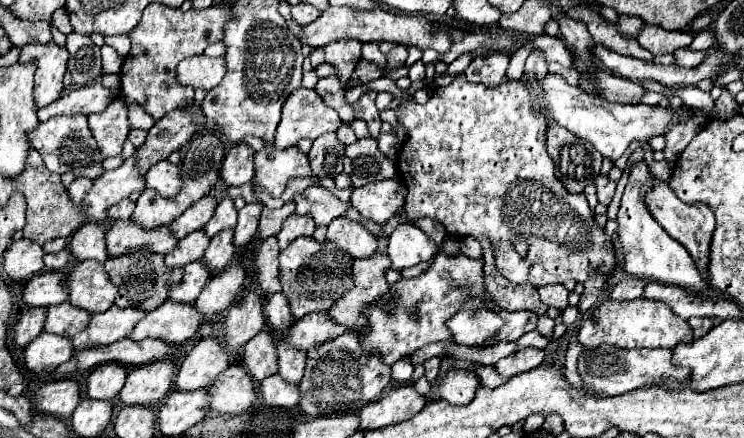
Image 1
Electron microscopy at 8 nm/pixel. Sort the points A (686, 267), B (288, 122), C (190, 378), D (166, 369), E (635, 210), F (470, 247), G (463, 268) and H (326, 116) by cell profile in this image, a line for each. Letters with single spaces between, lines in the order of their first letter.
A E
B H
C
D
F
G

